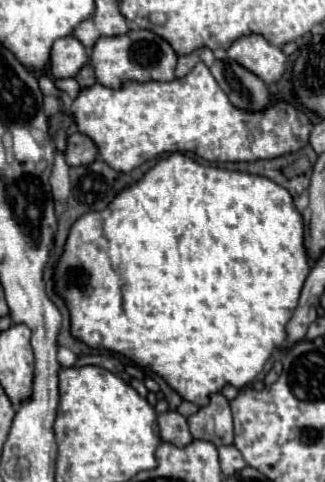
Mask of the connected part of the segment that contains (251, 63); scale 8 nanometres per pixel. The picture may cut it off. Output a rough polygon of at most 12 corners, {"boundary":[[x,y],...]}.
{"boundary":[[256,34],[238,38],[226,56],[266,84],[278,82],[286,54]]}

